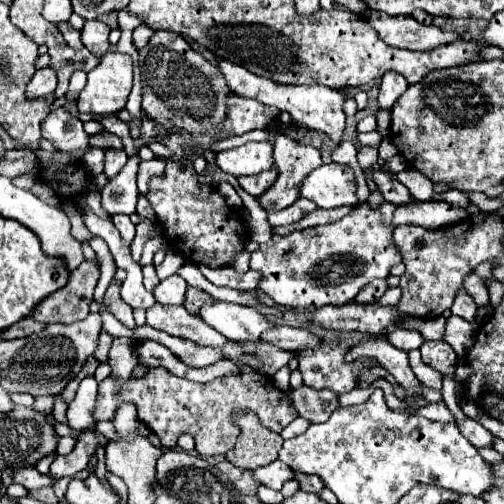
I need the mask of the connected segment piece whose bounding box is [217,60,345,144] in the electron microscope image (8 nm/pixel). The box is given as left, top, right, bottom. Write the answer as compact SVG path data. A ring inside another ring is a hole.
M219 60L217 66L219 66L219 72L225 76L227 86L233 94L243 96L243 98L253 98L253 100L259 100L259 102L269 104L269 106L277 106L279 110L287 110L295 124L301 124L301 126L311 128L311 130L321 130L335 144L341 142L341 136L343 136L343 130L345 130L345 114L343 114L343 108L341 108L345 98L341 96L341 92L337 92L333 88L327 88L327 86L321 86L321 84L277 86L273 80L255 76L249 70L245 70L243 66L237 66L237 64L225 62L225 60Z

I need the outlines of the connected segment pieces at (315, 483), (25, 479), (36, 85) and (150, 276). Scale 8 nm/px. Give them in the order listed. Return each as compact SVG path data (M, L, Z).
M295 474L295 480L301 484L301 490L305 492L321 492L325 484L317 476L307 476L307 474Z
M23 468L13 474L13 482L23 484L27 490L35 490L35 488L43 488L43 486L53 486L55 478L49 474L47 476L39 474L37 468Z
M41 68L33 76L33 80L27 84L27 96L45 96L47 92L53 92L57 88L57 74L53 68Z
M145 266L145 268L143 268L143 286L145 286L149 292L153 292L155 286L157 286L157 282L159 282L159 278L157 278L157 274L155 274L155 266Z

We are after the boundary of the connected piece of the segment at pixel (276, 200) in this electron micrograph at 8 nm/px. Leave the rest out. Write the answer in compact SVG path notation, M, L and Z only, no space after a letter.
M277 136L273 146L273 158L277 168L277 180L273 186L257 198L257 204L265 212L277 212L291 206L299 198L301 182L321 166L321 154L313 146L305 146L289 136Z

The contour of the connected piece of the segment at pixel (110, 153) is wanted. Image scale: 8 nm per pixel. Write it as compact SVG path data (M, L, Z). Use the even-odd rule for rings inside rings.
M105 150L105 174L107 178L113 178L119 174L119 170L125 166L127 154L125 150Z

